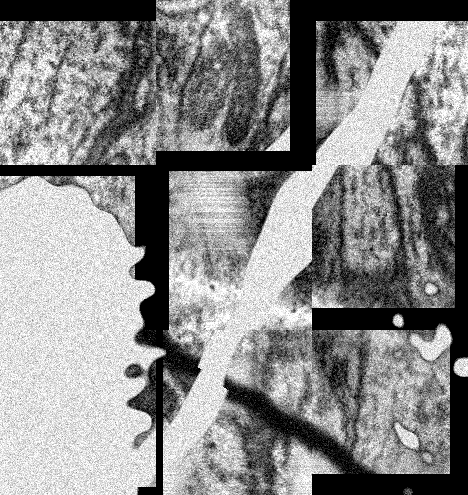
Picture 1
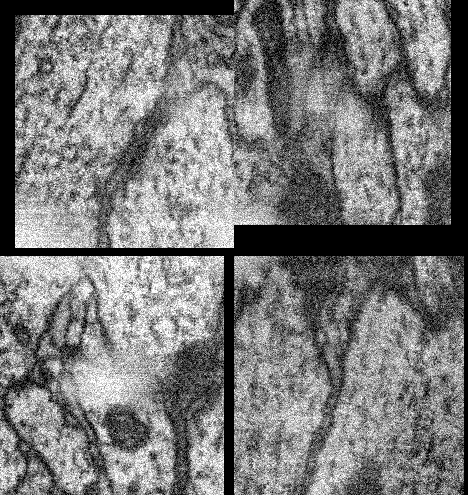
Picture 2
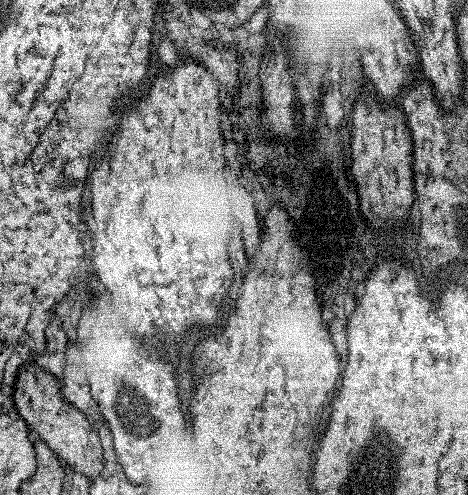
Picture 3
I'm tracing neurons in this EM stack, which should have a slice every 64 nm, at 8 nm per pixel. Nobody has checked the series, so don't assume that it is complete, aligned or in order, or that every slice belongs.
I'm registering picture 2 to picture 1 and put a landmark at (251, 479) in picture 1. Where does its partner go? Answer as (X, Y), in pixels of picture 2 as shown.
(179, 485)

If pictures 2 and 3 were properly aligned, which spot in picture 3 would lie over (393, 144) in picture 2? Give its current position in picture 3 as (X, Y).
(411, 167)

